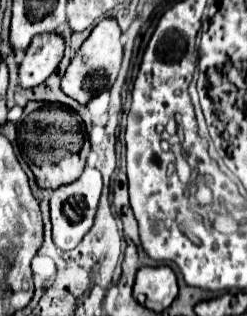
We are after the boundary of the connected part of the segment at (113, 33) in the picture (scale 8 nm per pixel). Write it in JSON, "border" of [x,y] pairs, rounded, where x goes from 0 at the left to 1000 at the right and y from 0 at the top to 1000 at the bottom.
{"border":[[[429,54],[372,92],[364,117],[332,136],[316,168],[291,180],[275,218],[251,244],[243,282],[275,307],[316,320],[324,332],[348,332],[364,320],[364,307],[381,307],[389,288],[413,288],[413,282],[437,282],[445,269],[462,269],[486,206],[494,206],[494,174],[502,174],[502,155],[486,136],[486,85],[478,85],[470,60]]]}

